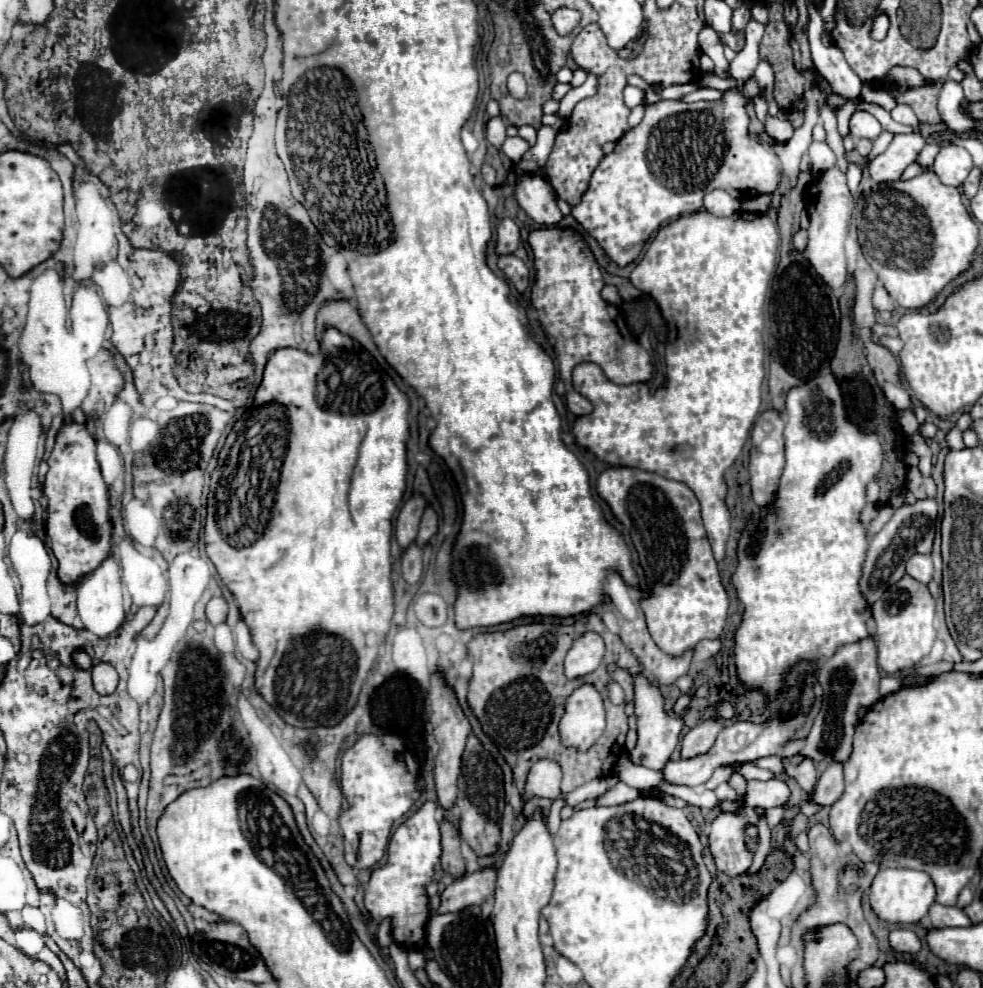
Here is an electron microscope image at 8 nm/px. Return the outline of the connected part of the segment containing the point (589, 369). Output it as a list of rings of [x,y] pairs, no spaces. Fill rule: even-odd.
[[[579,364],[573,370],[573,388],[583,394],[583,382],[611,382],[597,364]]]

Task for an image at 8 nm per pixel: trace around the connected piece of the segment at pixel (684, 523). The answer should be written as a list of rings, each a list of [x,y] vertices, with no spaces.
[[[617,466],[617,468],[607,468],[599,476],[597,494],[607,502],[613,516],[629,530],[633,546],[639,554],[639,564],[645,572],[645,584],[649,586],[647,588],[649,596],[641,600],[641,610],[645,614],[649,634],[655,640],[655,644],[661,648],[661,652],[669,656],[683,656],[687,650],[693,650],[697,642],[705,638],[709,640],[719,638],[727,620],[729,598],[721,584],[717,562],[713,558],[713,550],[701,522],[699,504],[691,488],[681,482],[657,476],[653,472]]]

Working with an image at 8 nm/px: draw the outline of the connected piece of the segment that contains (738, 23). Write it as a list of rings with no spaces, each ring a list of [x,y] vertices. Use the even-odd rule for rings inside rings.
[[[745,5],[735,9],[731,19],[732,30],[742,33],[751,17],[751,12]]]

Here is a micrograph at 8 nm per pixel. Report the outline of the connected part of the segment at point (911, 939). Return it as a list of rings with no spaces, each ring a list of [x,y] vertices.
[[[895,928],[889,934],[891,948],[895,952],[919,952],[921,950],[921,940],[911,928]]]

